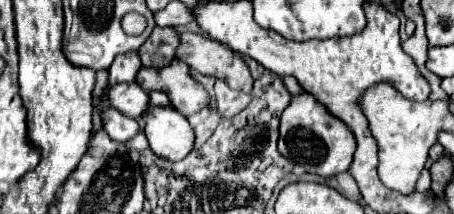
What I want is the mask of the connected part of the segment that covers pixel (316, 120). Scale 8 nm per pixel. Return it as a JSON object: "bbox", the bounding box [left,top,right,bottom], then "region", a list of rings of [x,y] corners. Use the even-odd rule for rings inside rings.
{"bbox":[279,93,355,177],"region":[[[303,93],[293,97],[289,107],[281,115],[281,137],[279,151],[283,157],[293,163],[301,163],[307,173],[315,173],[321,177],[335,177],[343,171],[349,171],[355,153],[355,137],[349,127],[331,115],[313,95]]]}

